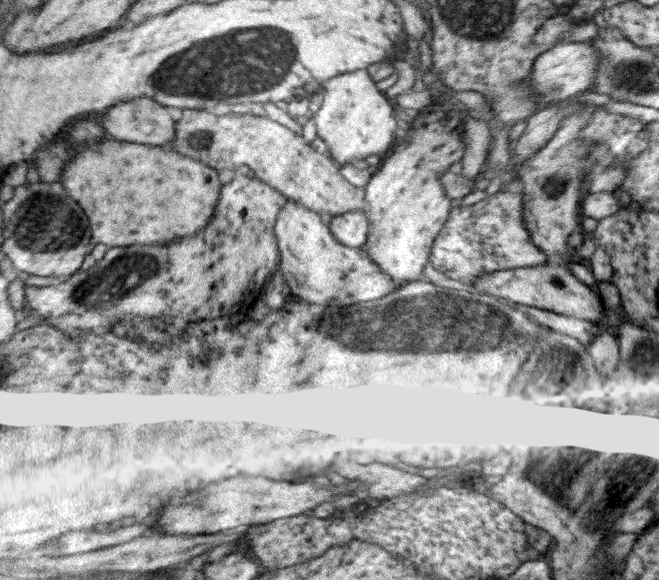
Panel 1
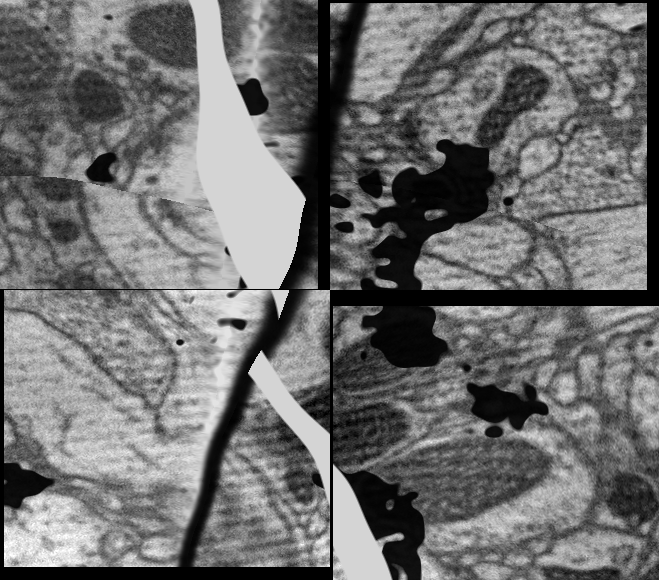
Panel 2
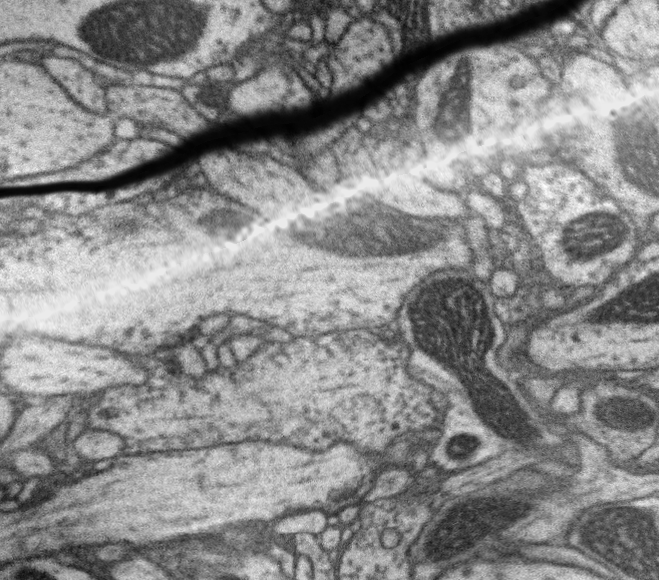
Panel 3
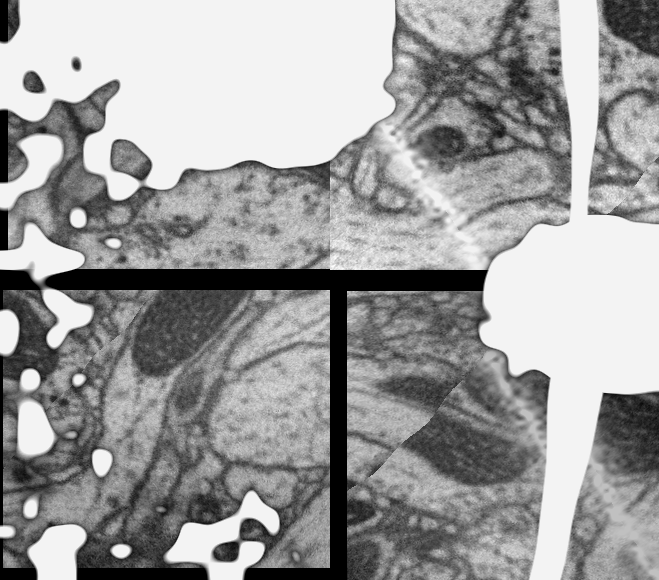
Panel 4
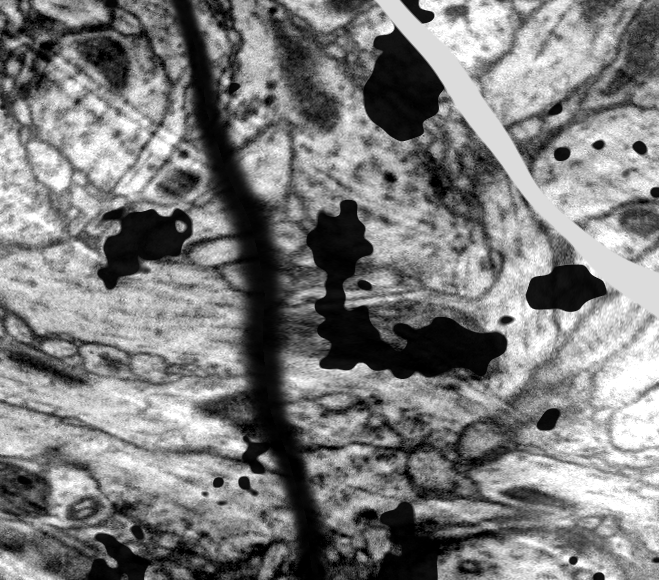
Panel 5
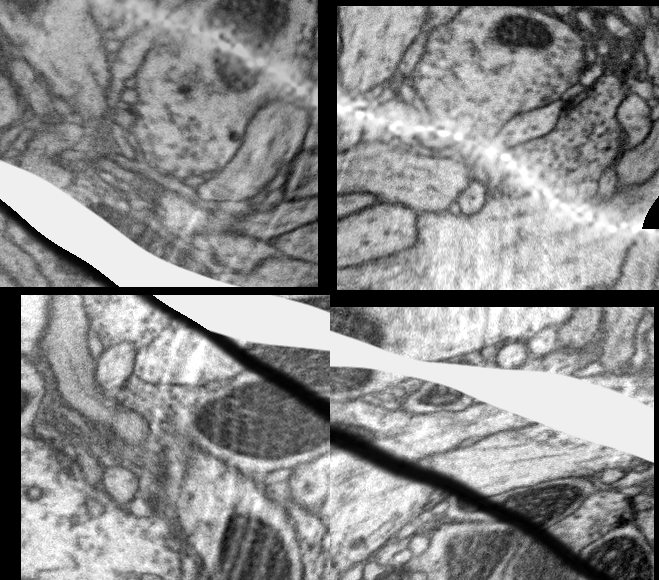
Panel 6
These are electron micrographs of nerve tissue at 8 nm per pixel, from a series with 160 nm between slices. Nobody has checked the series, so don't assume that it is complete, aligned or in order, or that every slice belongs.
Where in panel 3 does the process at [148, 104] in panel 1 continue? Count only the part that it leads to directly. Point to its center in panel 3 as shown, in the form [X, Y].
[80, 83]

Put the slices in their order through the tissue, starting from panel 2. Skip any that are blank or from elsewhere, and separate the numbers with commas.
2, 4, 6, 5, 3, 1

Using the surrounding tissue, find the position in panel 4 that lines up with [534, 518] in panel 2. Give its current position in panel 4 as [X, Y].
[398, 431]

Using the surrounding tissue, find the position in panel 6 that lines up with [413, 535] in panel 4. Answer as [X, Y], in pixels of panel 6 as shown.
[412, 550]

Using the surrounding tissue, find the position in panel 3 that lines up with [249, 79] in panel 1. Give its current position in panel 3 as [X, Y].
[168, 50]

